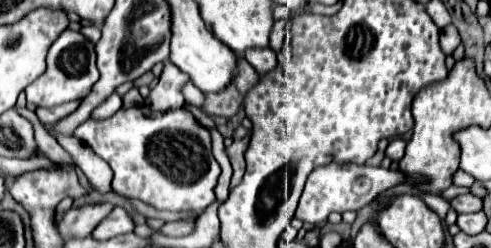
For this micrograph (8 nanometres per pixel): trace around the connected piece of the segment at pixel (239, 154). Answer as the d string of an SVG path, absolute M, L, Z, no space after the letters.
M243 138L243 140L233 140L233 144L227 148L231 166L233 166L231 188L235 188L241 182L243 174L245 174L245 150L247 150L247 144L249 144L249 138Z

